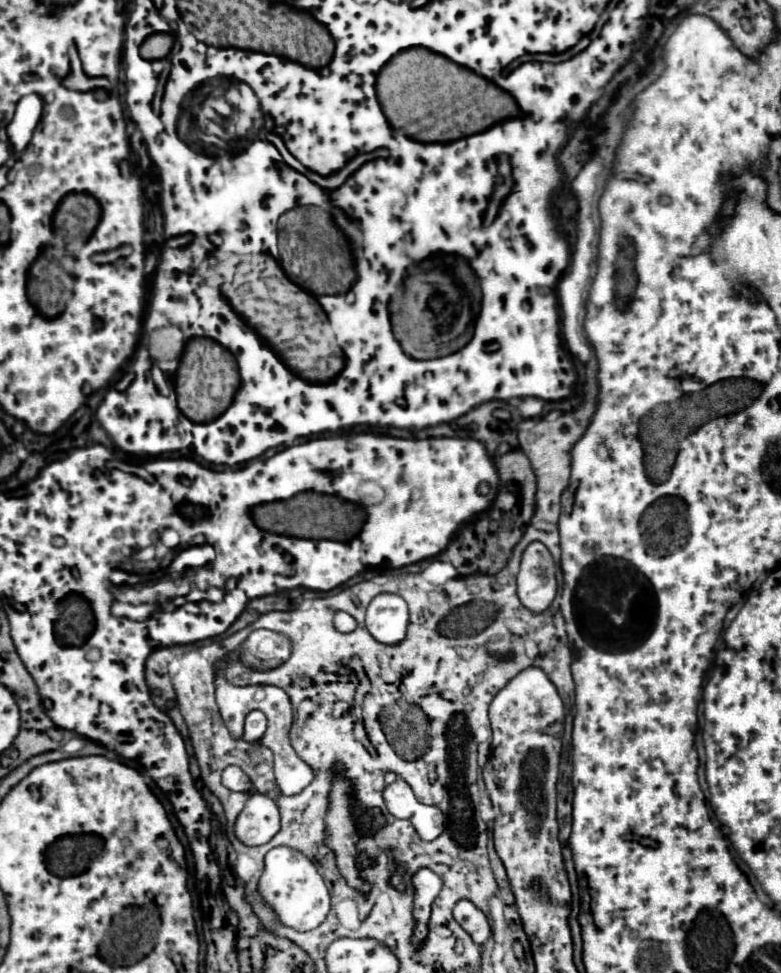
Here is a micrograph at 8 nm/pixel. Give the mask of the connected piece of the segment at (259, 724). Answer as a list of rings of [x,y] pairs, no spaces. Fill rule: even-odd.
[[[253,710],[245,718],[245,736],[243,738],[249,742],[257,742],[265,734],[266,729],[267,718],[265,718],[265,714],[259,710]]]

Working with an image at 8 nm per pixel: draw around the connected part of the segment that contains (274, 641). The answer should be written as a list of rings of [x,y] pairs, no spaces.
[[[253,630],[241,646],[239,660],[255,670],[273,670],[281,666],[291,654],[287,636],[271,630]]]

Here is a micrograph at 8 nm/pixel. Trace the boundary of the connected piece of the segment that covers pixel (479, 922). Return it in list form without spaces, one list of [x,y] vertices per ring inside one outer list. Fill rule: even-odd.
[[[471,904],[471,914],[469,914],[469,934],[473,938],[473,942],[477,942],[479,946],[487,942],[487,938],[491,936],[491,926],[487,922],[487,916],[475,906]]]

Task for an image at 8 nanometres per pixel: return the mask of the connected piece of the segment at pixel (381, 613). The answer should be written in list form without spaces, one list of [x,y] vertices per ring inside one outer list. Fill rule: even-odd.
[[[379,594],[367,608],[365,626],[369,634],[381,644],[401,644],[407,636],[407,604],[397,594]]]

